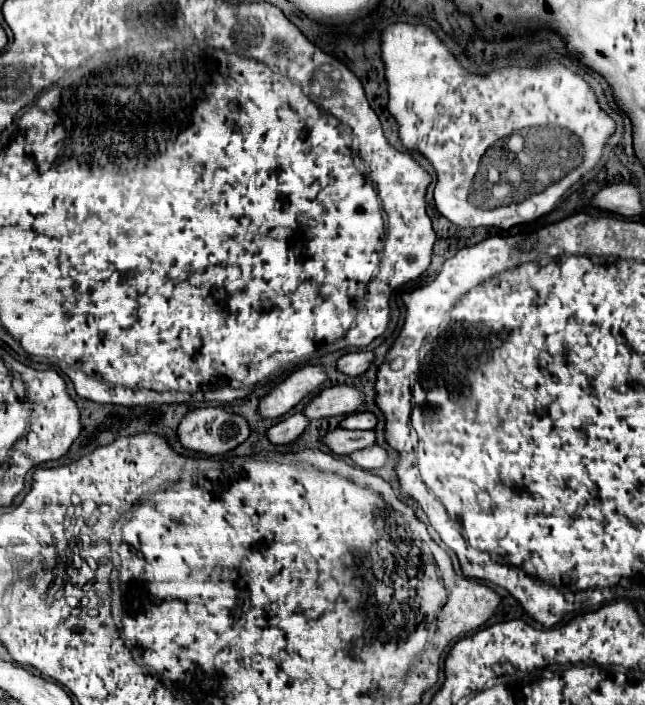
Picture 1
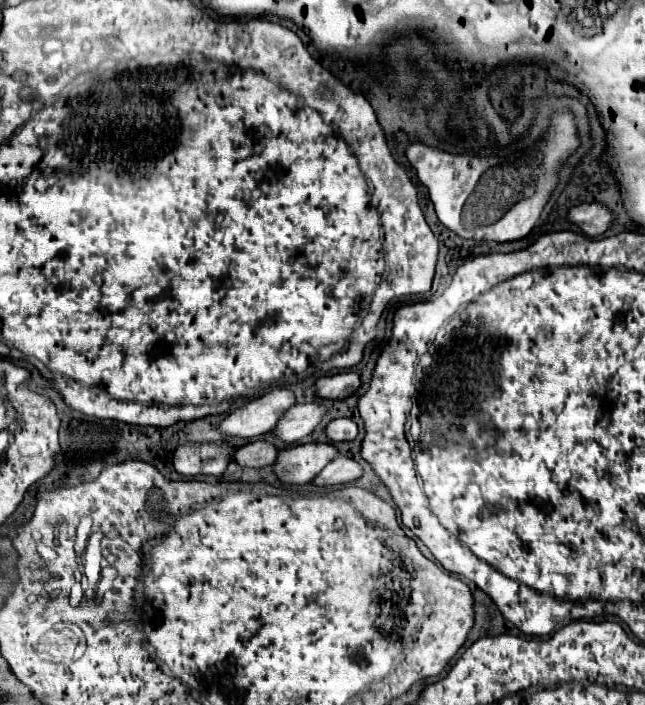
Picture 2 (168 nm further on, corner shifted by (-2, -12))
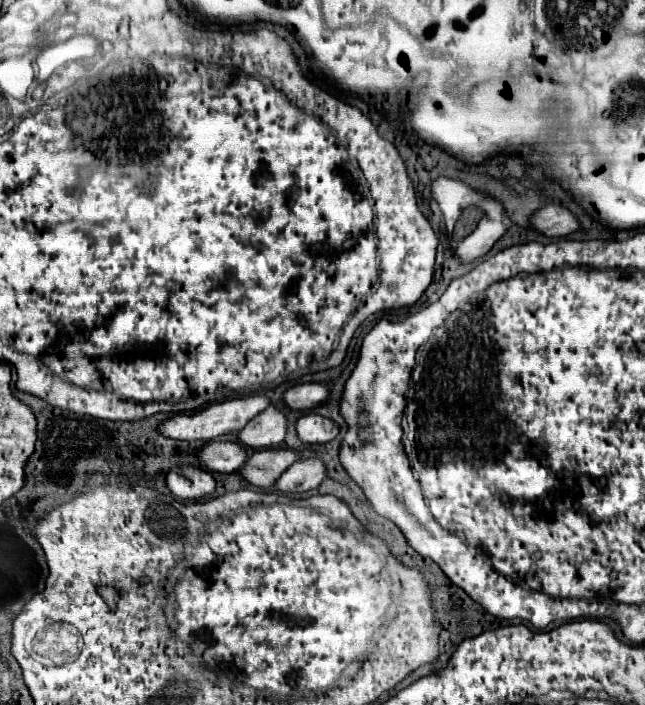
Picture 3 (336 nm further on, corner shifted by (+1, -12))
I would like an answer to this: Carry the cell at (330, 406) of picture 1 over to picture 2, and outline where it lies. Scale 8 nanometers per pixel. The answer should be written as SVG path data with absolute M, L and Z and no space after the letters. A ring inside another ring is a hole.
M293 404L271 430L283 442L299 442L319 424L325 408L321 404Z

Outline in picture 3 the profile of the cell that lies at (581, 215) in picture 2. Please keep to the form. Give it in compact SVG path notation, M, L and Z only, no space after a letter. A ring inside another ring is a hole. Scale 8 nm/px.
M544 206L540 208L534 216L532 216L532 224L536 230L540 230L546 236L552 238L560 238L560 236L568 236L572 232L576 232L580 228L578 218L564 206Z

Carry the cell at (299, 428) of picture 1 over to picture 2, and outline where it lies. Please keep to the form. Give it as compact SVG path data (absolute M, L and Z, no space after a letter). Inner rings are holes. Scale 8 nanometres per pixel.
M257 440L257 442L249 442L245 446L235 448L233 452L233 462L239 464L241 468L265 468L271 466L275 462L277 456L277 448L271 442L265 440Z

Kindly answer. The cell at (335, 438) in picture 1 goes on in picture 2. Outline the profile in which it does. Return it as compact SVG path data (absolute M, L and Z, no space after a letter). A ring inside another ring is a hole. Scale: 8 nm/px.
M299 444L279 450L273 472L285 484L307 484L315 474L323 470L323 464L337 456L333 444Z

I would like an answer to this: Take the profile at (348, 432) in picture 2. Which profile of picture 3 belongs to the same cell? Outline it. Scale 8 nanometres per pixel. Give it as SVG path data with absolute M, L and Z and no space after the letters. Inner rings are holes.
M306 414L296 422L298 438L306 444L326 444L340 434L340 426L320 414Z

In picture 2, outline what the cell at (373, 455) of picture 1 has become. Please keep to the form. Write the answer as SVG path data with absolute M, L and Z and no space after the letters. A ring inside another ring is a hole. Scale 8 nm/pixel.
M337 456L319 472L311 482L315 486L335 486L335 484L347 484L357 480L363 474L363 468L353 460L345 456Z

